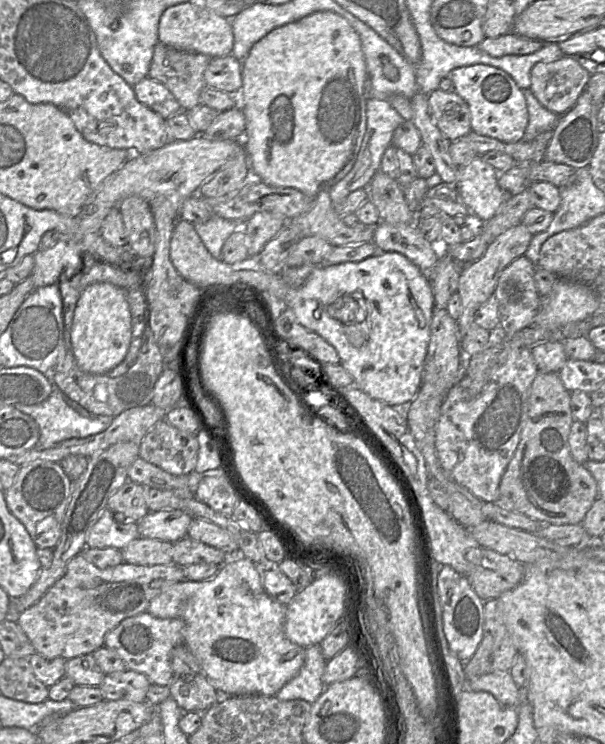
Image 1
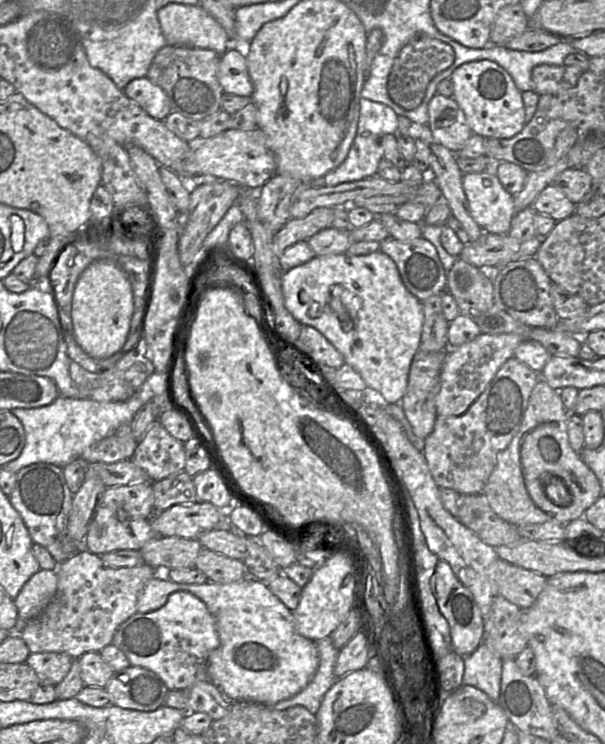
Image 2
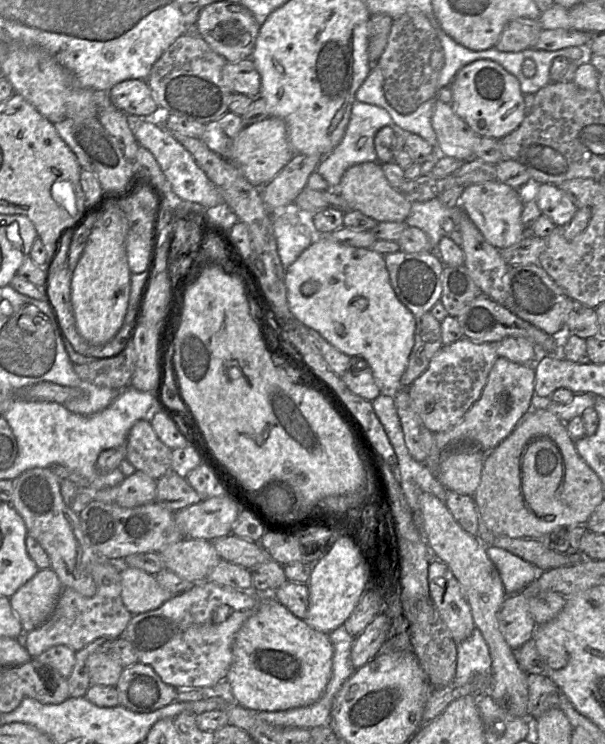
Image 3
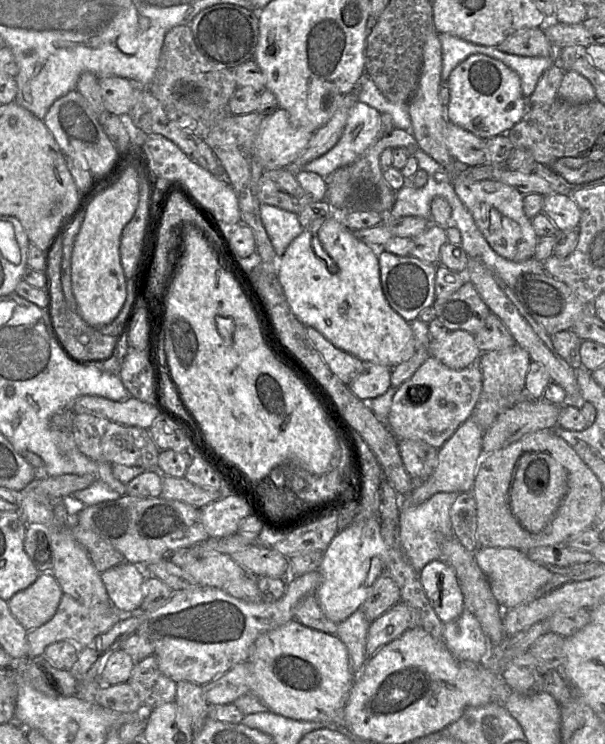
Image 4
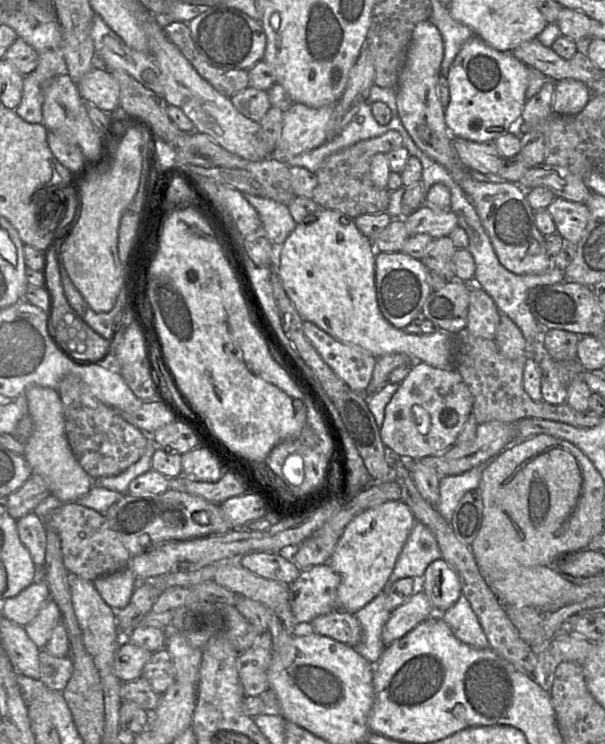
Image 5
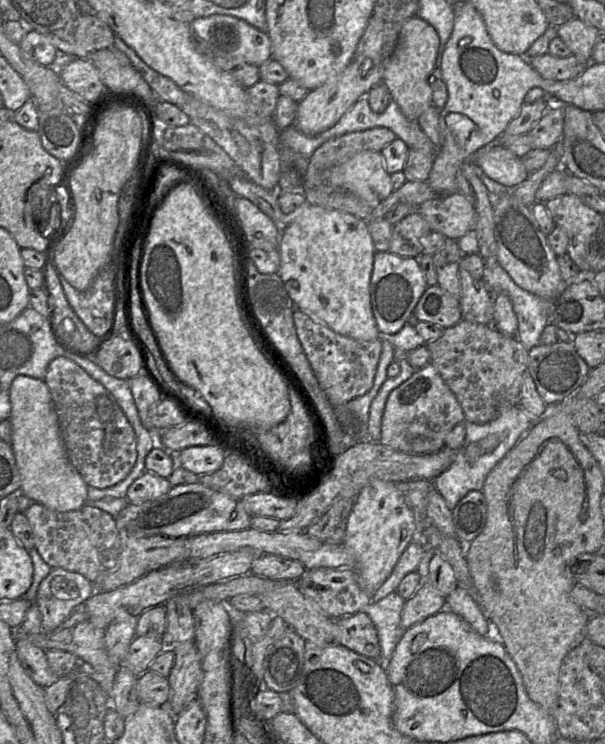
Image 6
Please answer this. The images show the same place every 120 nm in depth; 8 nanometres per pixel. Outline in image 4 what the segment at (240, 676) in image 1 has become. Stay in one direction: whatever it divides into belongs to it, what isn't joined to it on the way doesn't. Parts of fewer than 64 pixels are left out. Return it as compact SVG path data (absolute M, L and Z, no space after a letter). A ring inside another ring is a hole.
M123 562L100 574L111 604L119 612L137 612L143 600L146 572L140 566ZM293 619L260 635L247 660L250 664L249 688L269 711L299 721L323 723L325 728L344 725L344 710L355 682L350 666L348 650L336 636L311 629Z

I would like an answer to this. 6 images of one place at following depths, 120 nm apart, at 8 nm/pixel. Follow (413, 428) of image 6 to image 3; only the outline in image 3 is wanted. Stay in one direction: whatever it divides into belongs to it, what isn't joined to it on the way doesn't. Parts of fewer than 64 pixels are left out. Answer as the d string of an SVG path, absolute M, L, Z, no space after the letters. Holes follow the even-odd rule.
M462 338L449 345L443 345L425 372L408 387L414 411L425 427L433 433L438 433L458 424L481 396L497 359L496 343L476 343Z

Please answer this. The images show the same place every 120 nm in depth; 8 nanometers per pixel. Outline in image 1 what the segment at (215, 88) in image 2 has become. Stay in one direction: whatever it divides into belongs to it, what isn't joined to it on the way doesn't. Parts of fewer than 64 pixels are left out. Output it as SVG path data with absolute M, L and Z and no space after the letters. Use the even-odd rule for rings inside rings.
M159 42L154 49L148 77L162 83L186 112L201 104L200 94L206 87L204 72L211 59L208 55L175 49Z

